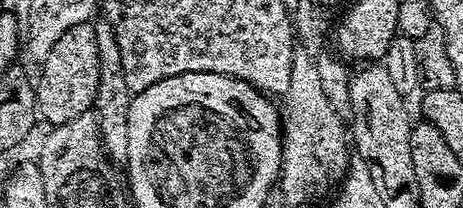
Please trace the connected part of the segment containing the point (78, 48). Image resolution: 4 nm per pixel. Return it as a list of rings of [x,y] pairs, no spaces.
[[[83,21],[78,27],[70,27],[58,43],[54,43],[50,55],[39,66],[40,78],[35,78],[36,107],[41,118],[55,127],[78,119],[78,115],[89,112],[94,106],[98,91],[99,67],[98,39],[94,39],[95,24]]]

